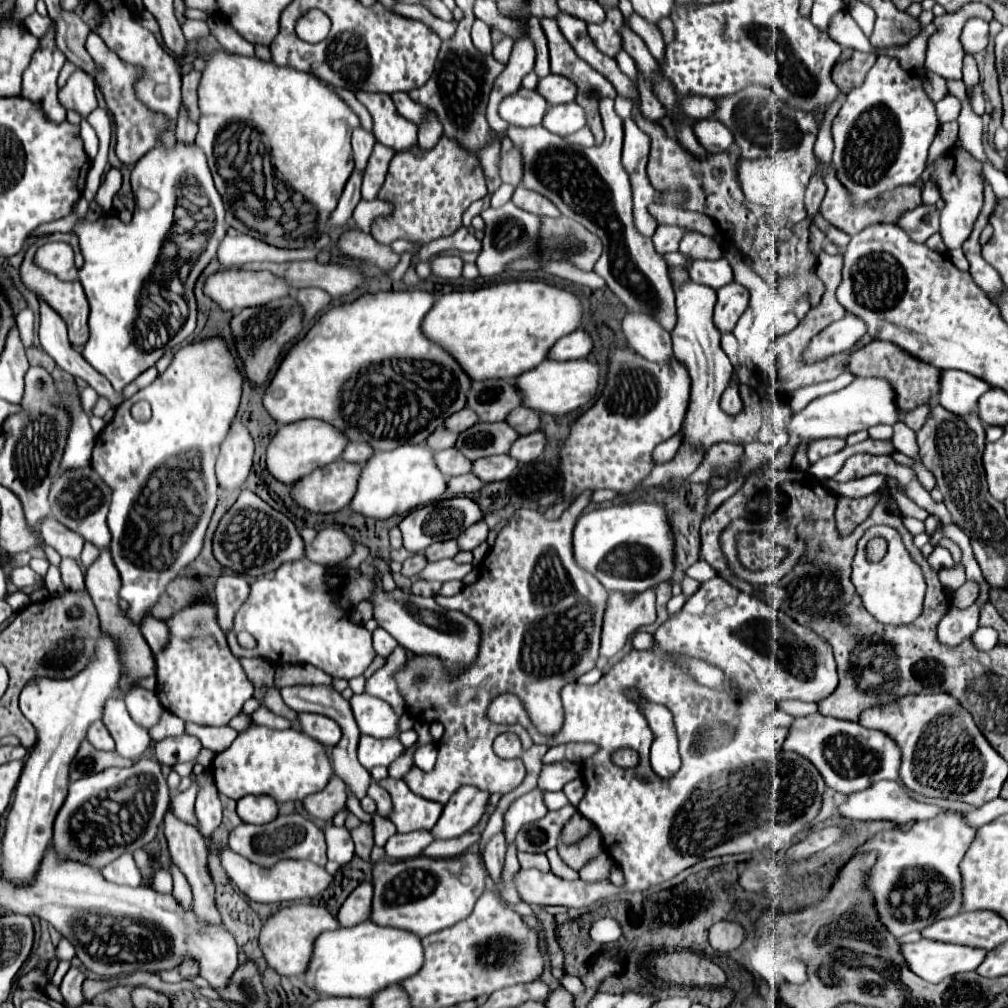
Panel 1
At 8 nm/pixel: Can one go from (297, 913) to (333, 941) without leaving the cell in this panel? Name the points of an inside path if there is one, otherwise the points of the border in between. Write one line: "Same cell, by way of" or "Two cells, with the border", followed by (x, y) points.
Two cells, with the border (303, 979), (306, 970), (309, 970), (310, 960), (313, 958), (314, 953), (314, 944), (317, 942), (320, 934), (325, 931), (337, 930), (341, 927)

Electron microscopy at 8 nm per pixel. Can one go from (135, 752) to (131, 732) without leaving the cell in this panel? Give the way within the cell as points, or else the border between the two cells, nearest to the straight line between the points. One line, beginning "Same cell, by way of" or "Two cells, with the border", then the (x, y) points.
Same cell, by way of (137, 742)

